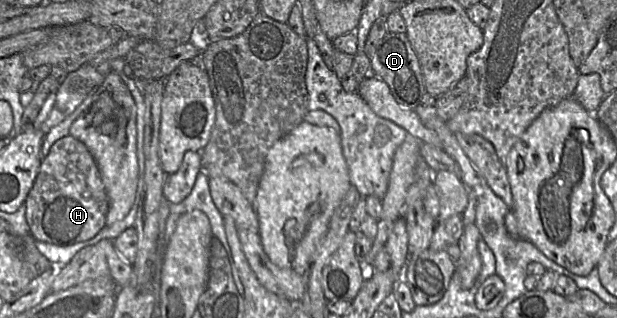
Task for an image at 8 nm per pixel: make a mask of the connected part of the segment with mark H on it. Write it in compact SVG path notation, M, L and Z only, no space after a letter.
M67 135L52 144L40 163L25 208L29 231L36 241L70 246L92 239L103 229L109 200L97 164L81 141Z

